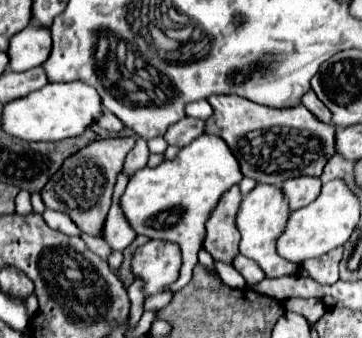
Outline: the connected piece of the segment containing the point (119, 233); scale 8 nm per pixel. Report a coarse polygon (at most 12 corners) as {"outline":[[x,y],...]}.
{"outline":[[119,174],[103,238],[125,250],[137,236],[121,214],[121,194],[129,178]]}

